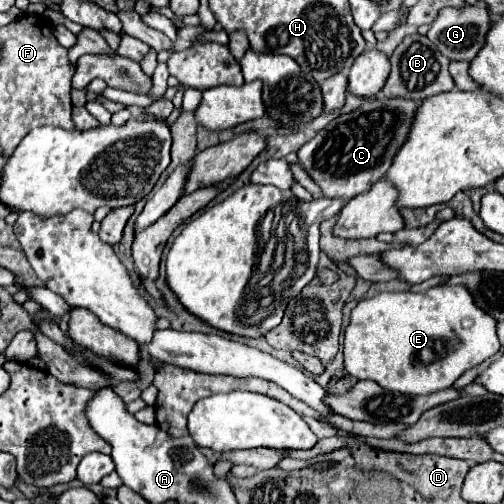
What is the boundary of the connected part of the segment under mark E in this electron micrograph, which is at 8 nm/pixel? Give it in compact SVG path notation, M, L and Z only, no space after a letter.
M434 286L426 292L382 292L382 294L376 294L374 298L366 298L366 300L360 300L354 310L350 312L350 324L344 332L344 368L356 376L358 380L374 380L378 382L382 388L388 388L390 392L400 392L400 394L412 394L412 396L420 396L420 394L432 394L432 392L438 392L438 390L444 390L444 388L450 388L466 370L470 370L472 366L476 364L482 364L486 358L494 356L498 350L500 350L500 340L498 340L498 334L496 334L496 320L492 316L488 316L484 310L480 310L476 304L474 304L474 298L472 294L468 292L468 288L464 286Z

